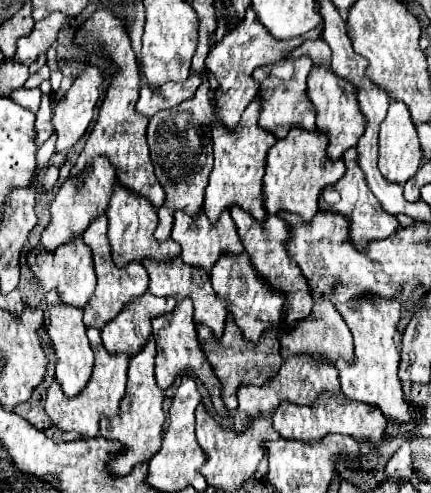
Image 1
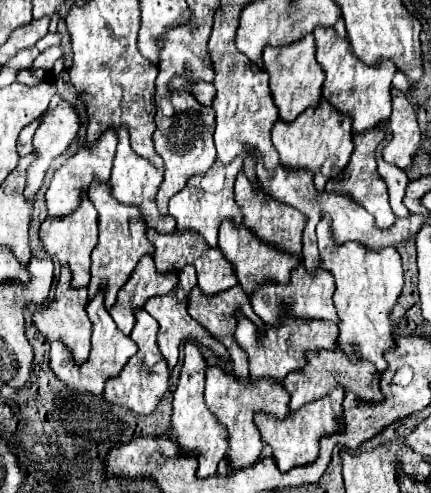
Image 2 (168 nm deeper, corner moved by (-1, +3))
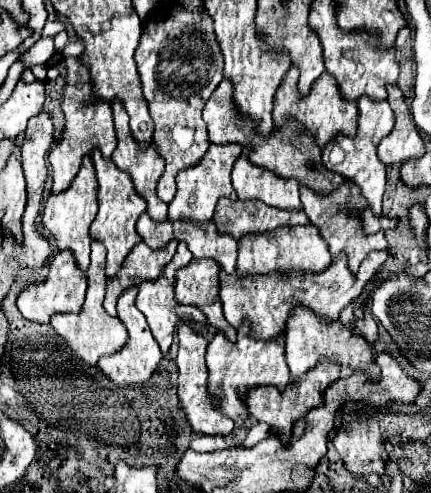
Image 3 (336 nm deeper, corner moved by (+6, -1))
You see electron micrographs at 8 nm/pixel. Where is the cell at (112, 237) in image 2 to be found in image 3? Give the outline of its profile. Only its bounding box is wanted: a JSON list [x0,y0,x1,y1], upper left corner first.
[91,148,147,276]

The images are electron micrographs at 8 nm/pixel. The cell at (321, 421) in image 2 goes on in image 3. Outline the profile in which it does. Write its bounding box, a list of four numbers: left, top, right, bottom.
[239,360,341,442]

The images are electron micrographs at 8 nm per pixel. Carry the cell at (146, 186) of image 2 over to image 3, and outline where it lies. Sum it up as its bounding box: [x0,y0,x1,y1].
[111,100,167,222]

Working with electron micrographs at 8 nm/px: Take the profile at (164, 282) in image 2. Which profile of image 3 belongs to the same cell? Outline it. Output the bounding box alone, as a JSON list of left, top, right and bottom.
[103,240,177,316]

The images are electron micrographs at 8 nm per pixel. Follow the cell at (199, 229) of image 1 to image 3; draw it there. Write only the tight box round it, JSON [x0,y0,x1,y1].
[169,144,241,222]

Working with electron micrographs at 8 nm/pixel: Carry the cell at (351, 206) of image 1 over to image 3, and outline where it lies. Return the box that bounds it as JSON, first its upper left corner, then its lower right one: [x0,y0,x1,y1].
[335,96,395,216]

